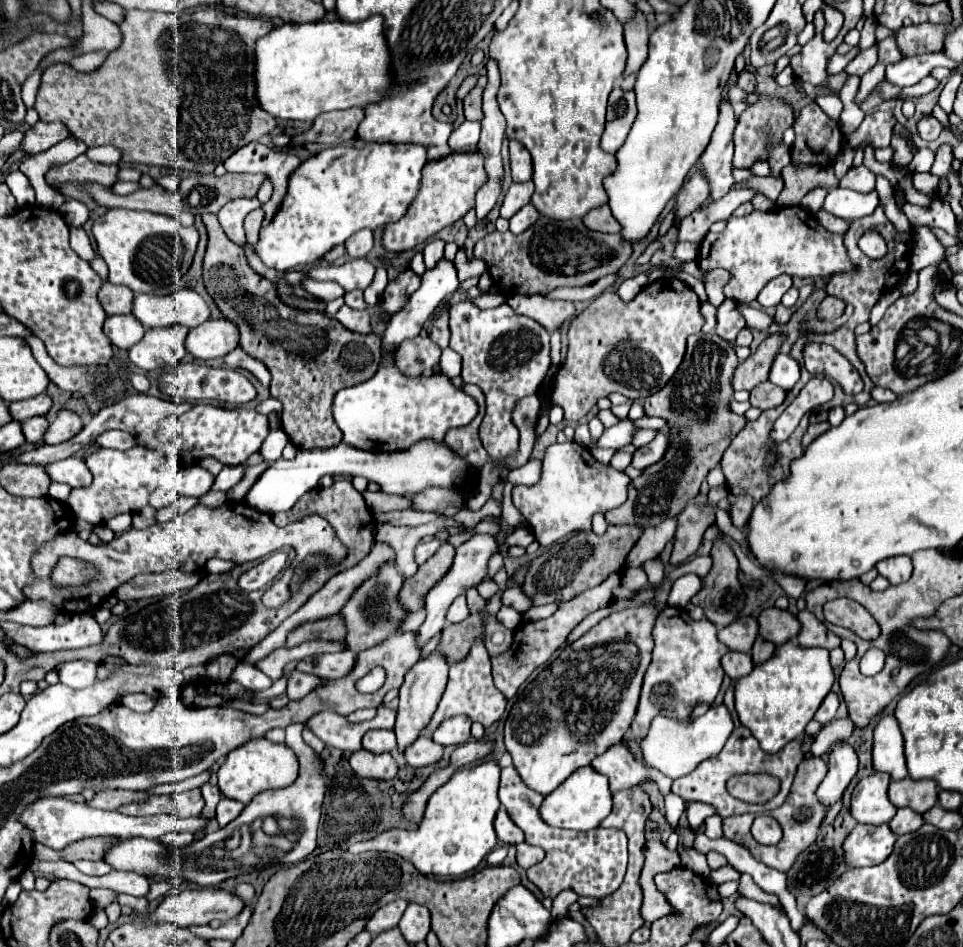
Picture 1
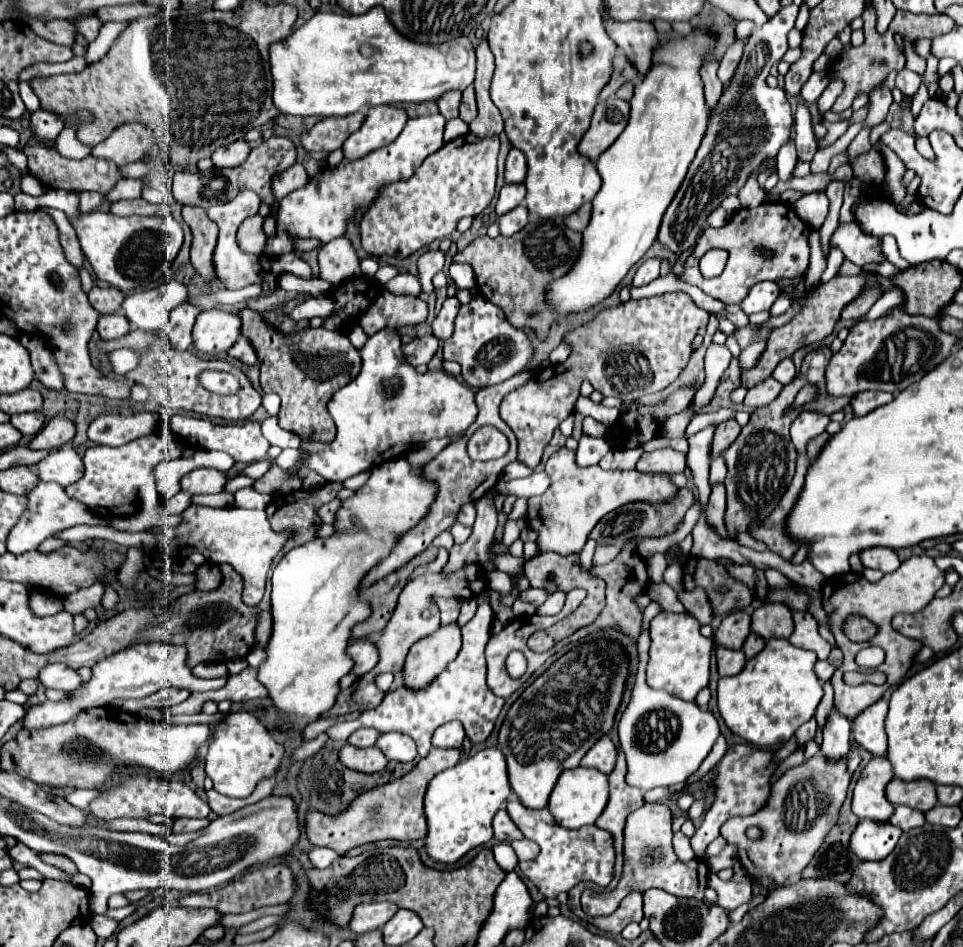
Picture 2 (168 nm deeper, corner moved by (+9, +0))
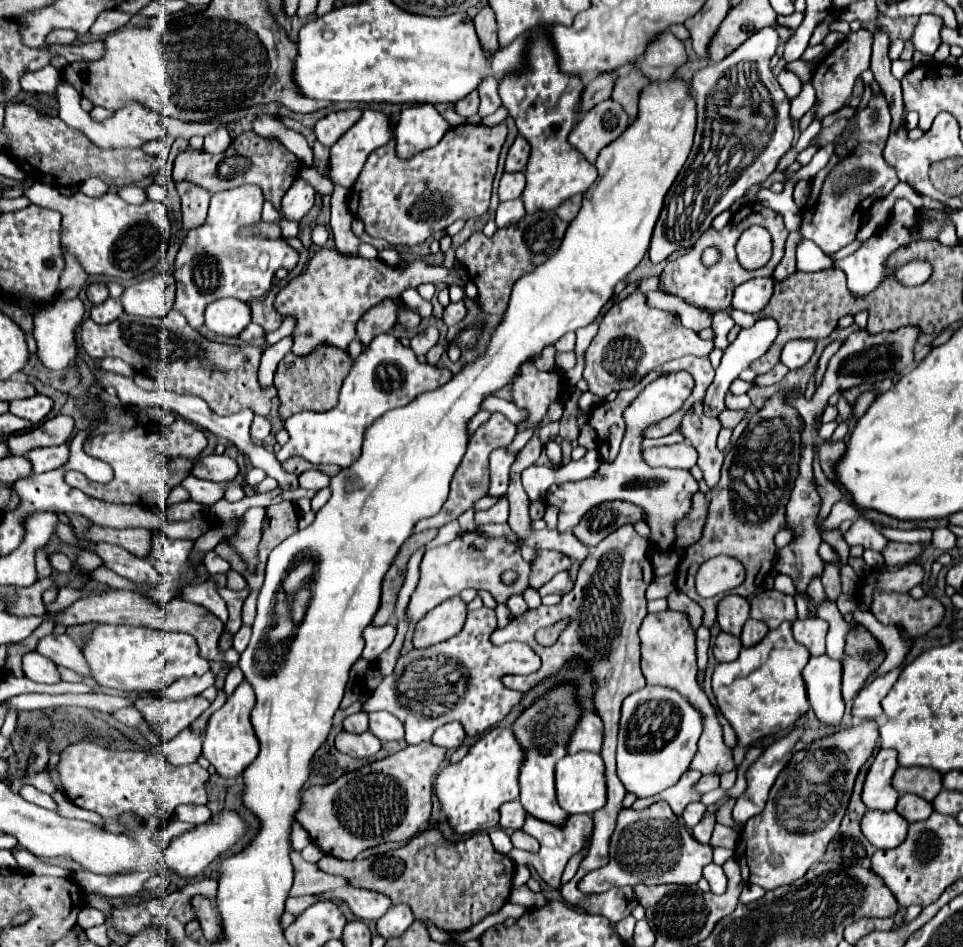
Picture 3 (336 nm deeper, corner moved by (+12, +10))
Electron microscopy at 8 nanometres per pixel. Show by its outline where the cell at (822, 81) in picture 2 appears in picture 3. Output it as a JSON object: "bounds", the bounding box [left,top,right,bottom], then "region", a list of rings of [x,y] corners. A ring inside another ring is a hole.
{"bounds":[790,84,816,120],"region":[[[804,84],[802,86],[802,92],[792,100],[792,108],[790,108],[790,116],[792,120],[800,120],[816,102],[816,96],[814,96],[814,88],[810,84]]]}

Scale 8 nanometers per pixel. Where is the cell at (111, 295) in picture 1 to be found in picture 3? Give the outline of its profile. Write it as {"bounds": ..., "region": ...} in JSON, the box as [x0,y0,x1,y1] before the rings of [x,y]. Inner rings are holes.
{"bounds":[86,282,108,304],"region":[[[102,282],[90,284],[90,286],[86,288],[86,296],[88,296],[88,300],[90,300],[92,304],[100,304],[100,302],[104,302],[104,300],[108,298],[108,288],[106,288],[106,284],[102,284]]]}

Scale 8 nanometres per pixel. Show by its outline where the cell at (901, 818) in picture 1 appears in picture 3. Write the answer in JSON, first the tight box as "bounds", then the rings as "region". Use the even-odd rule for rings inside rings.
{"bounds":[896,794,934,822],"region":[[[904,794],[898,800],[896,812],[902,814],[908,822],[916,822],[916,820],[926,820],[934,812],[934,808],[932,808],[932,804],[928,800],[920,798],[920,796]]]}

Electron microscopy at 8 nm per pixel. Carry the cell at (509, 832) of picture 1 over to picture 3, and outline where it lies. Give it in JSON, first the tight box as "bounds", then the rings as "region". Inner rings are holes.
{"bounds":[500,800,526,830],"region":[[[518,800],[506,802],[500,808],[500,826],[504,830],[520,830],[524,826],[524,820],[526,820],[526,812]]]}

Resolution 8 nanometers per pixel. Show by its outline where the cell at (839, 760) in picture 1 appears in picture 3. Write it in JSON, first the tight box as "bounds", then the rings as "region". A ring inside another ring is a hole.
{"bounds":[802,656,844,726],"region":[[[830,656],[810,658],[802,670],[806,694],[812,710],[824,726],[838,726],[844,714],[844,700],[840,694],[842,664]]]}

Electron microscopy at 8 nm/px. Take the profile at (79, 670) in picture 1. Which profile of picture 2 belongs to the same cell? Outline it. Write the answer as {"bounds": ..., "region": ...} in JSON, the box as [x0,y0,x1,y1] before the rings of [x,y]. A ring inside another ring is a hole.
{"bounds":[39,664,81,692],"region":[[[47,664],[39,672],[39,682],[45,688],[73,692],[81,684],[81,676],[77,674],[77,670],[71,670],[67,666],[63,666],[63,664]]]}

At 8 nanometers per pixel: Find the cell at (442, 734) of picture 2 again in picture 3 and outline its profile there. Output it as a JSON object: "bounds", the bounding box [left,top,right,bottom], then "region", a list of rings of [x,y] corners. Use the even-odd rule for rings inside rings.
{"bounds":[432,722,464,750],"region":[[[450,722],[450,724],[444,724],[442,728],[438,728],[432,736],[432,744],[436,746],[442,746],[446,750],[456,750],[462,742],[464,742],[464,728],[458,724],[458,722]]]}

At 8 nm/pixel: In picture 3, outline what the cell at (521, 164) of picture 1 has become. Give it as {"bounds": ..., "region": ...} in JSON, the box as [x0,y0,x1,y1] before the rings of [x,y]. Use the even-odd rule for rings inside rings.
{"bounds":[506,136,530,172],"region":[[[518,136],[514,140],[514,144],[510,146],[510,152],[506,156],[506,170],[508,172],[520,172],[526,168],[526,162],[528,162],[528,156],[530,156],[530,144],[524,136]]]}

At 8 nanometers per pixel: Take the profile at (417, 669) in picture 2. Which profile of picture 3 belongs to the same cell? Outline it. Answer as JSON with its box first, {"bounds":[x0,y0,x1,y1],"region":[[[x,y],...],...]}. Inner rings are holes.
{"bounds":[414,596,466,648],"region":[[[460,596],[444,600],[416,624],[414,630],[414,648],[426,648],[456,636],[466,620],[466,602]]]}

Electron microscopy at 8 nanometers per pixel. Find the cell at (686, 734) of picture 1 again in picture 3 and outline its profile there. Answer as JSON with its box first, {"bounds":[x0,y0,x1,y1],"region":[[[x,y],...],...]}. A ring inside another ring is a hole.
{"bounds":[618,686,702,798],"region":[[[646,686],[630,694],[622,704],[618,734],[618,778],[638,798],[650,798],[674,786],[688,770],[702,734],[700,712],[676,690]]]}

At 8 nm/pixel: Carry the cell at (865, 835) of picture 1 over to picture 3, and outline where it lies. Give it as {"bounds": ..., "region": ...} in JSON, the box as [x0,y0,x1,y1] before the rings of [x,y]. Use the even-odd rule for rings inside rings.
{"bounds":[862,810,910,848],"region":[[[868,810],[862,818],[862,832],[876,848],[896,848],[904,842],[908,824],[910,822],[894,810]]]}

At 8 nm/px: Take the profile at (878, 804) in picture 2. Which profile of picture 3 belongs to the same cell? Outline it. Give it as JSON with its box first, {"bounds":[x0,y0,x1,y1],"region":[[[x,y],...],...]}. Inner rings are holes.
{"bounds":[862,750,900,810],"region":[[[880,750],[866,774],[862,802],[870,810],[894,810],[900,794],[892,786],[892,776],[898,768],[896,750]]]}

